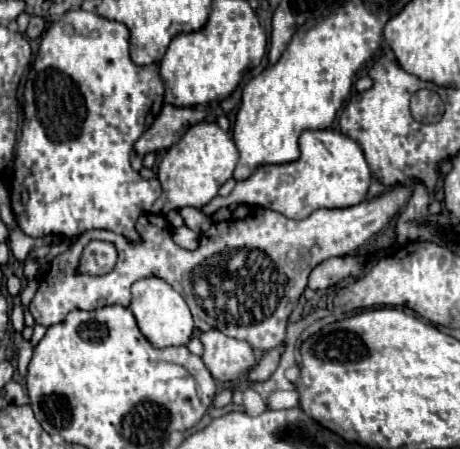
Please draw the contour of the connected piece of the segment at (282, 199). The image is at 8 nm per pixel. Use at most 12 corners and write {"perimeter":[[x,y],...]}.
{"perimeter":[[331,128],[300,135],[300,159],[260,167],[218,203],[304,219],[368,197],[362,147]]}

